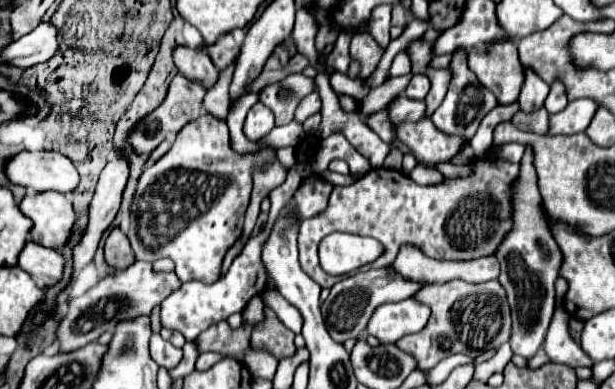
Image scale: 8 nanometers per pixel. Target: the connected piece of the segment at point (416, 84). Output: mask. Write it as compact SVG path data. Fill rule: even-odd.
M414 75L404 91L404 95L408 99L424 99L428 95L428 89L430 89L430 81L422 75Z

